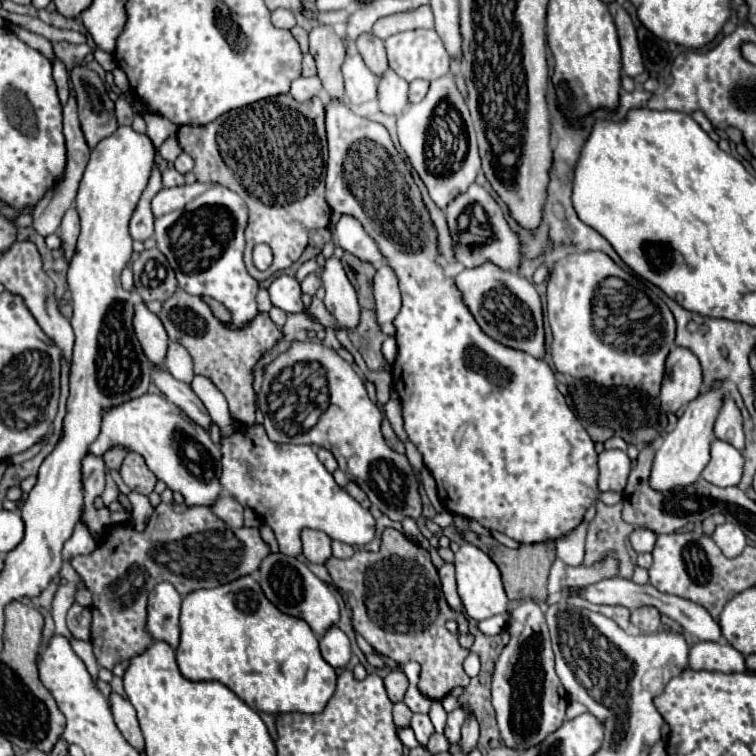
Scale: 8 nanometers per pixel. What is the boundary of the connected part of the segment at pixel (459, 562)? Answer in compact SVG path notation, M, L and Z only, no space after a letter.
M464 542L460 546L460 550L454 554L454 564L456 564L456 580L458 580L458 594L462 598L464 604L464 612L466 616L474 618L474 620L484 620L490 618L494 614L502 614L506 612L508 606L508 598L504 594L502 588L502 580L500 580L500 570L498 566L492 562L492 558L482 552L478 546Z

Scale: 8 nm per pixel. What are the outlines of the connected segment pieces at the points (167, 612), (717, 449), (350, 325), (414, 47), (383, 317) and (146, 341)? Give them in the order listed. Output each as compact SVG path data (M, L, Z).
M160 582L148 596L146 630L156 640L166 640L172 648L180 644L180 602L182 596L170 582Z
M724 440L712 442L712 458L706 464L702 478L716 486L738 486L744 470L744 456Z
M326 260L322 282L326 288L324 304L328 312L338 320L338 326L342 330L354 330L360 324L360 304L340 260Z
M410 30L410 32L394 34L386 40L386 52L388 52L390 68L398 76L402 76L406 82L412 82L416 78L436 80L450 72L448 54L444 50L444 44L440 42L440 36L436 34L436 30Z
M390 266L378 268L374 276L374 298L376 298L376 316L382 332L394 336L396 334L394 318L400 312L402 298L400 298L398 278Z
M144 302L134 306L134 332L138 336L138 342L148 356L152 364L160 364L164 360L166 348L168 348L168 336L166 330L156 314L148 310Z

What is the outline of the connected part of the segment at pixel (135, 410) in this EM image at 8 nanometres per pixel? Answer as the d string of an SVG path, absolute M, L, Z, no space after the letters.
M144 394L120 406L102 412L100 436L90 444L88 452L102 456L110 448L120 446L132 450L146 460L146 466L164 480L166 486L184 496L188 506L212 506L220 496L220 450L210 440L210 434L190 420L176 404L158 394Z

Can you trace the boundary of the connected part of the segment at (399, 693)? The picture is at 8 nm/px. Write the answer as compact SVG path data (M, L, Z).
M392 670L386 678L384 678L384 684L386 684L386 692L388 692L388 698L392 702L400 702L408 690L408 678L404 672L400 670Z

